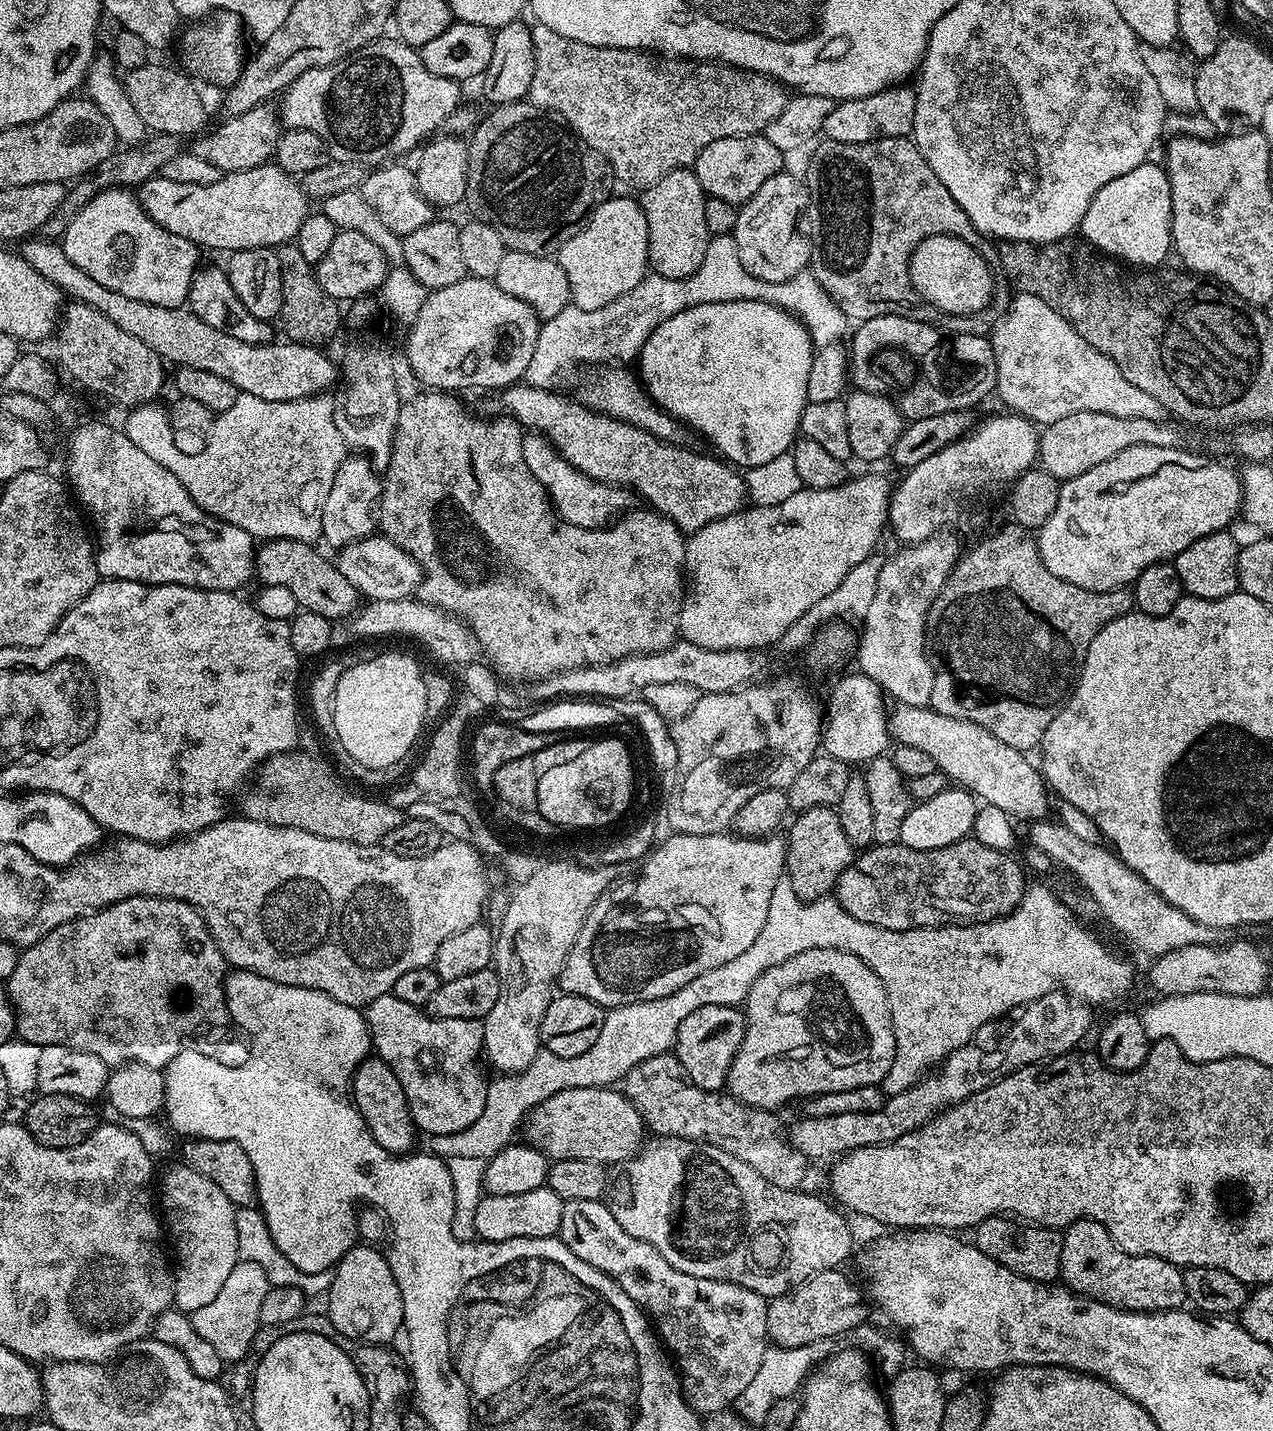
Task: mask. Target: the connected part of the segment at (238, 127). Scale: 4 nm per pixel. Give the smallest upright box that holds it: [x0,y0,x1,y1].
[190,103,282,174]

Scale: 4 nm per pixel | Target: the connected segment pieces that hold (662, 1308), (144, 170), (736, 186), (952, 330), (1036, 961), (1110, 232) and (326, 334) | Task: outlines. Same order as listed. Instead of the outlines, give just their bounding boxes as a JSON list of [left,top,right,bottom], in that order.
[[558,1200,770,1414],[40,133,184,239],[694,134,784,206],[810,138,1005,336],[426,878,1136,1162],[1078,163,1173,270],[275,242,341,346]]

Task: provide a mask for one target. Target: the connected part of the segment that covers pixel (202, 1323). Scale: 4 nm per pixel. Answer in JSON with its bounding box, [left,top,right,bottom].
[190,1260,270,1362]

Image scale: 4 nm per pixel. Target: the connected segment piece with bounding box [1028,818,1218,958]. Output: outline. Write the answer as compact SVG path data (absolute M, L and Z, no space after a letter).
M1045 818L1035 821L1028 832L1028 840L1044 856L1049 856L1056 864L1061 864L1070 875L1076 876L1076 880L1088 891L1088 896L1100 907L1100 912L1104 915L1104 920L1120 936L1125 936L1134 947L1140 952L1145 952L1148 958L1155 958L1166 954L1170 950L1178 950L1182 946L1194 946L1195 944L1215 944L1218 940L1217 929L1200 924L1194 918L1190 918L1182 910L1170 906L1164 898L1158 895L1142 877L1130 866L1126 866L1120 861L1120 857L1112 851L1111 847L1103 843L1085 842L1082 838L1077 838L1075 834L1070 834L1066 826L1059 822L1053 822Z

